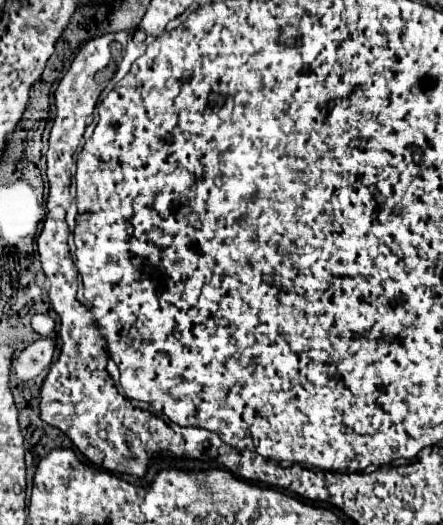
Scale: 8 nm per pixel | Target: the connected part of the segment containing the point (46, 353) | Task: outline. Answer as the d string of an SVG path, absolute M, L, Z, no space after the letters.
M41 337L32 342L20 356L16 358L14 372L20 380L32 380L38 376L44 368L50 366L54 356L55 342L49 338Z

